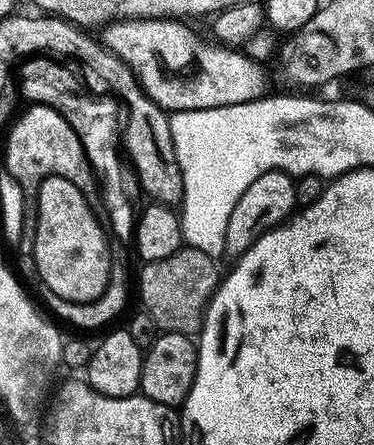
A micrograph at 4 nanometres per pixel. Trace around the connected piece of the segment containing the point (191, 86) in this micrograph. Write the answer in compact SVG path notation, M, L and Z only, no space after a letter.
M165 18L113 22L107 27L106 42L132 69L150 100L169 112L253 102L265 93L264 72L257 59L222 44L208 46L188 26L191 25Z

